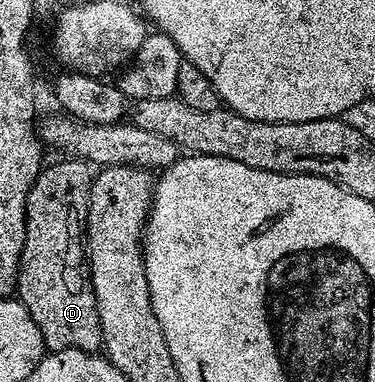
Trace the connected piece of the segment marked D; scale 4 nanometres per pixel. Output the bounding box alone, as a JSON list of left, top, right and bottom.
[17,159,103,354]

